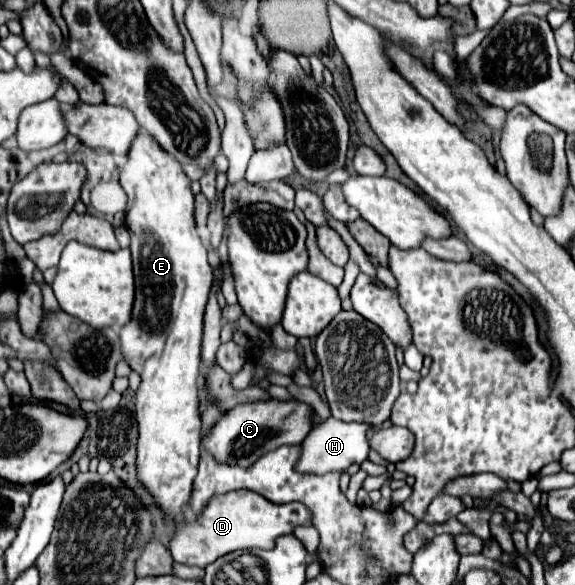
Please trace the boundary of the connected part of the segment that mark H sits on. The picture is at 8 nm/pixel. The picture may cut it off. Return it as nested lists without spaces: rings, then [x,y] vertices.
[[[335,418],[321,420],[301,442],[301,456],[295,464],[295,470],[301,474],[327,474],[335,470],[347,470],[351,464],[361,464],[369,454],[369,444],[365,438],[367,430],[369,426],[361,422],[343,422]]]

